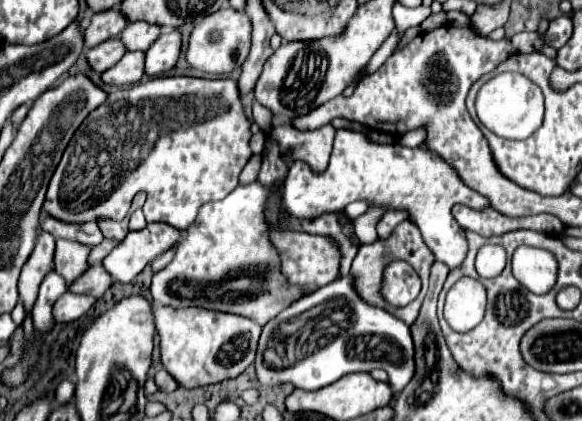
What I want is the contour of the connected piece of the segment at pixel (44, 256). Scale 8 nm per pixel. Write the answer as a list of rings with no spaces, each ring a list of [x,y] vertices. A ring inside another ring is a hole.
[[[40,231],[36,247],[28,257],[28,261],[24,263],[20,283],[18,283],[20,299],[26,311],[32,309],[38,295],[38,287],[46,277],[46,271],[52,269],[52,261],[54,261],[54,237],[48,231]]]

